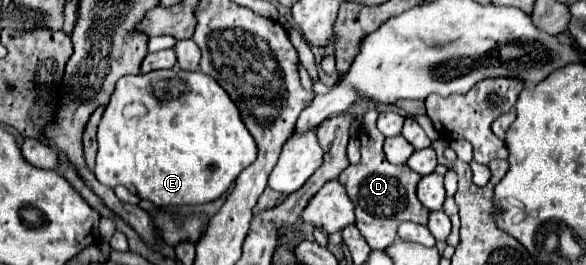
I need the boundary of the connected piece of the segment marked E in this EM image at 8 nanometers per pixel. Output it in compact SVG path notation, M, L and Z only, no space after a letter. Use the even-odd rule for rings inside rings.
M177 66L171 70L155 70L149 74L123 76L117 82L117 88L99 122L97 144L99 150L97 150L95 178L109 188L123 184L131 194L137 194L139 198L153 202L157 208L189 206L189 204L195 206L217 200L257 156L255 142L247 132L245 124L241 122L239 110L235 108L227 92L223 92L223 88L219 88L219 84L215 84L215 80L211 80L209 76L201 72L185 72ZM131 102L143 104L135 108L131 116L141 120L123 118L121 110L125 104Z

